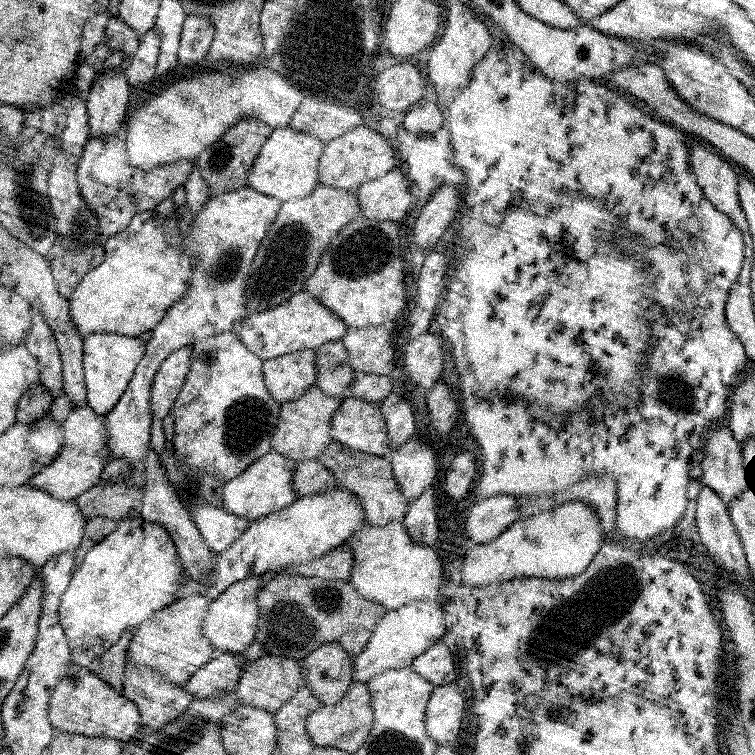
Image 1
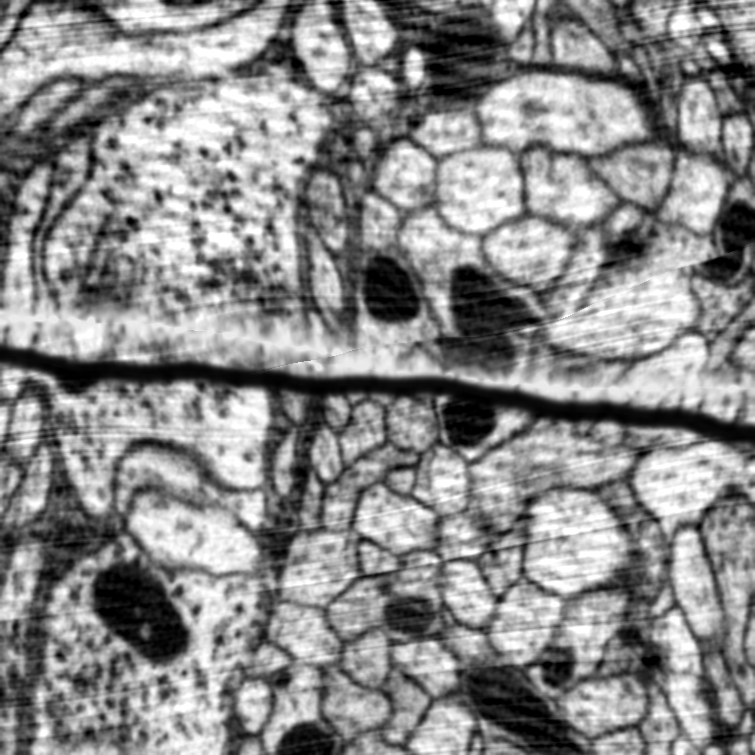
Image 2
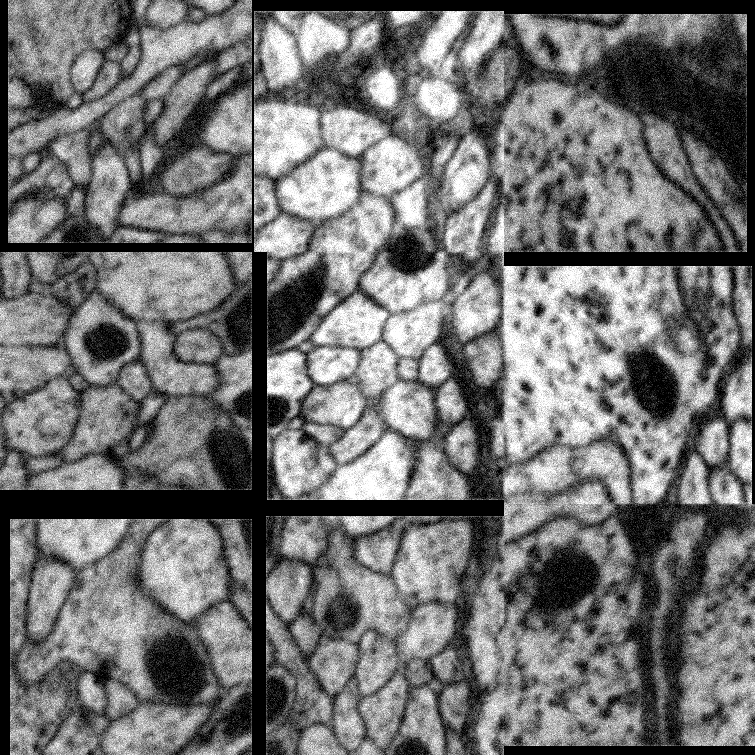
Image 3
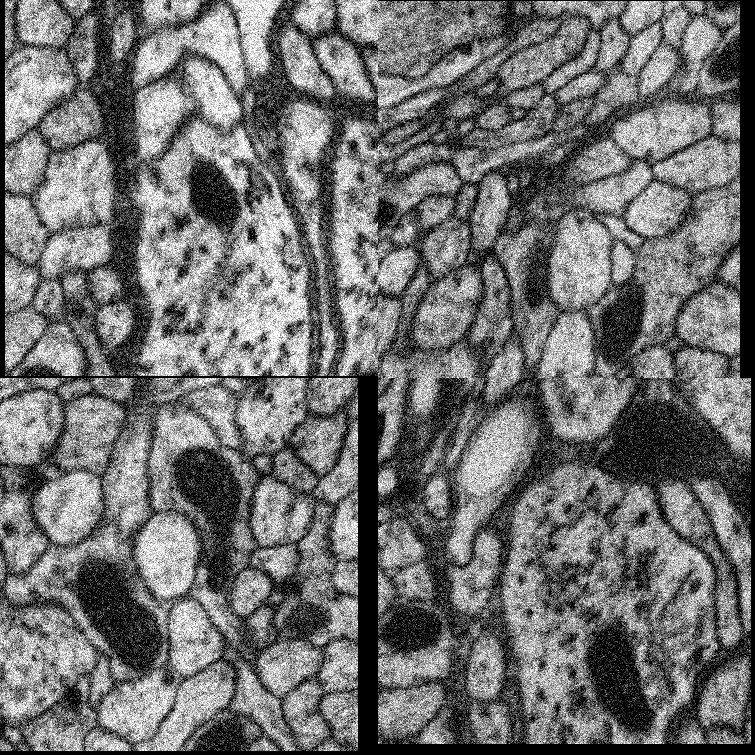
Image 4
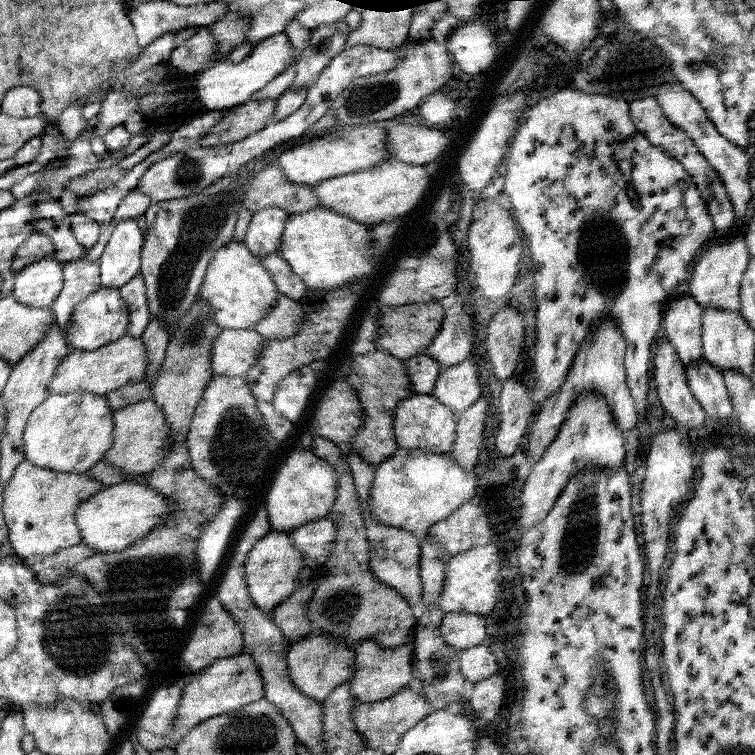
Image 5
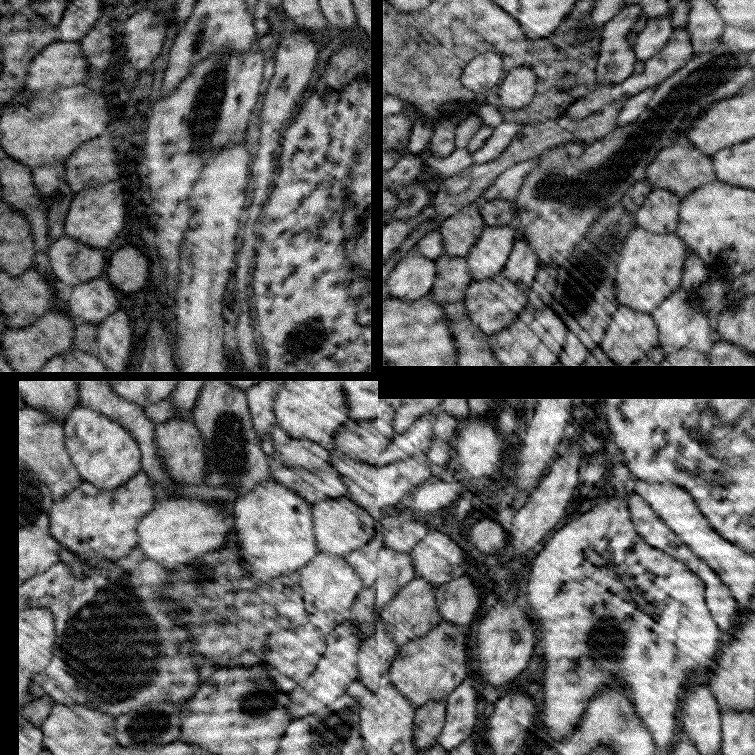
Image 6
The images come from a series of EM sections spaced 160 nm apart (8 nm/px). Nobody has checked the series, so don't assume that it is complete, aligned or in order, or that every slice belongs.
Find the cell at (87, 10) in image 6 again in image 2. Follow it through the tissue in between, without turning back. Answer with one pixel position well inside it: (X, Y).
(325, 456)

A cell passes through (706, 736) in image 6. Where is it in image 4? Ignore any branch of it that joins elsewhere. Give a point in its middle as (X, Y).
(313, 14)

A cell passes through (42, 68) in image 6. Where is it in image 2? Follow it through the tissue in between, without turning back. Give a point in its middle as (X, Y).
(367, 427)

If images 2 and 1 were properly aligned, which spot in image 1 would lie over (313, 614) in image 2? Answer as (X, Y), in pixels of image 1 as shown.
(411, 620)

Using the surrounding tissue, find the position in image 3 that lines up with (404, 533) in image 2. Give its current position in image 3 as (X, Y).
(329, 520)

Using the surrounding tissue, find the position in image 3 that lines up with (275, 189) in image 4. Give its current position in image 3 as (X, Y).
(625, 556)

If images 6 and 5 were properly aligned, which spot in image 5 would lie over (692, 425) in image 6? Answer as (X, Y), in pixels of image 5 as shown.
(696, 19)

